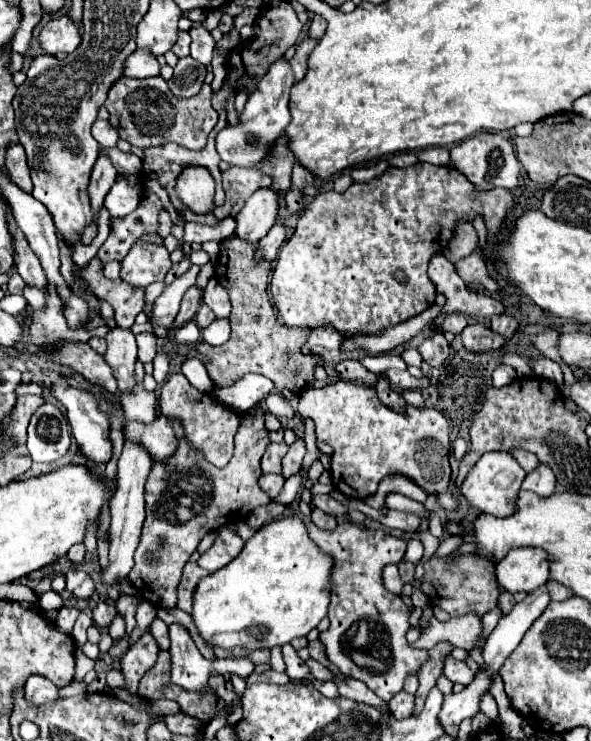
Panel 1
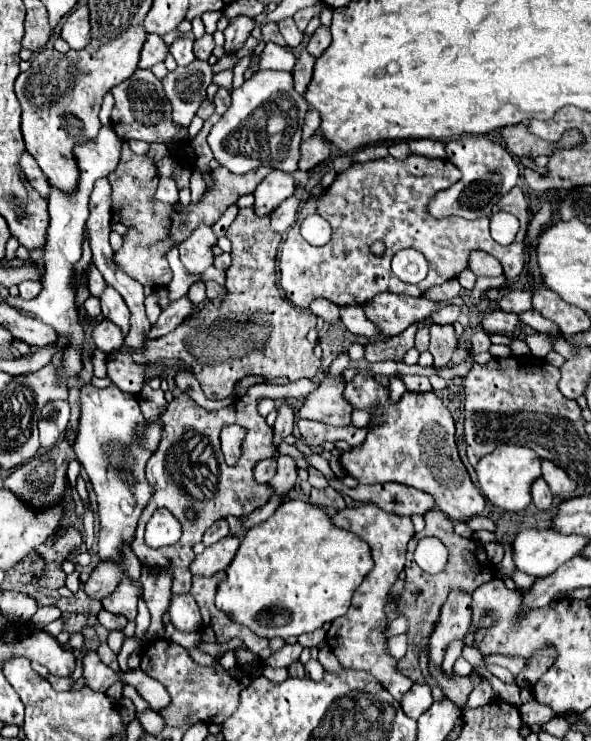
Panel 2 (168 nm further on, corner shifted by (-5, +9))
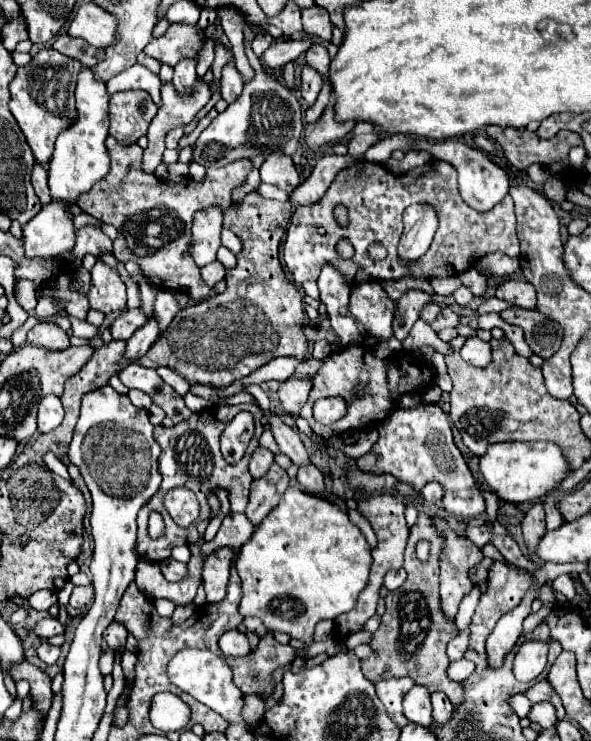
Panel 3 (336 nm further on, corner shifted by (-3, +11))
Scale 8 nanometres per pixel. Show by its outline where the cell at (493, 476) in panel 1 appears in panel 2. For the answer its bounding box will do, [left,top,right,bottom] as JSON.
[475,444,541,512]

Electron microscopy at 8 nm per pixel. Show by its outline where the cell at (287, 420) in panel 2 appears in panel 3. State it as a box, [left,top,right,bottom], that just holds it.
[277,378,311,416]

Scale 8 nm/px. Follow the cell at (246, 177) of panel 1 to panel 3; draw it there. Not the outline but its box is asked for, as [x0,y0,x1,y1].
[79,136,253,300]

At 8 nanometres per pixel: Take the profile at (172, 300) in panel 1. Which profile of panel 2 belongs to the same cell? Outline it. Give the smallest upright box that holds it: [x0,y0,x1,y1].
[179,224,217,276]

